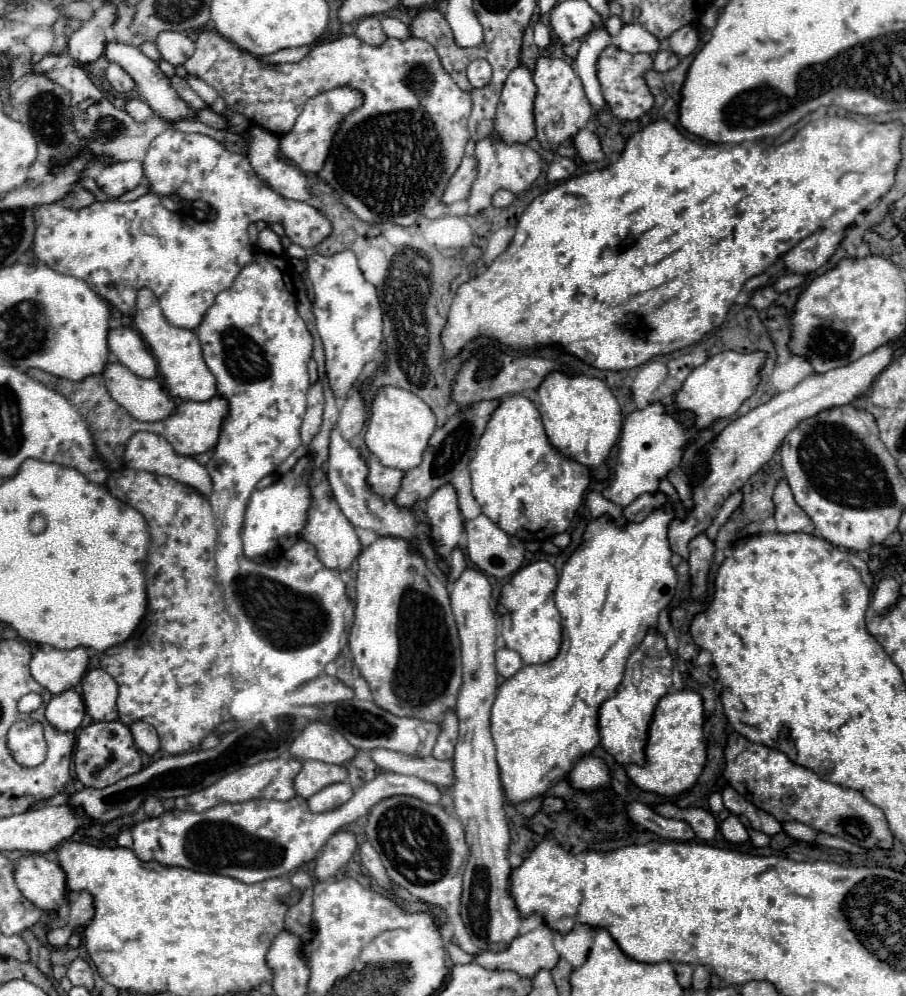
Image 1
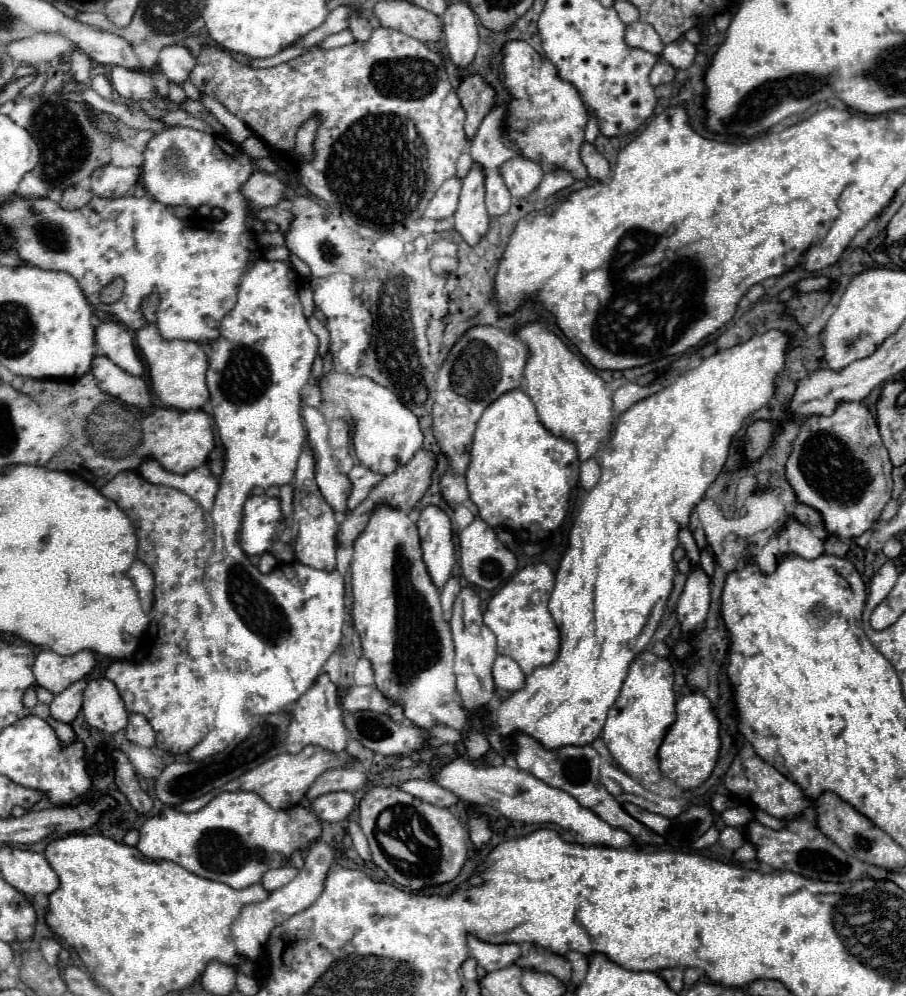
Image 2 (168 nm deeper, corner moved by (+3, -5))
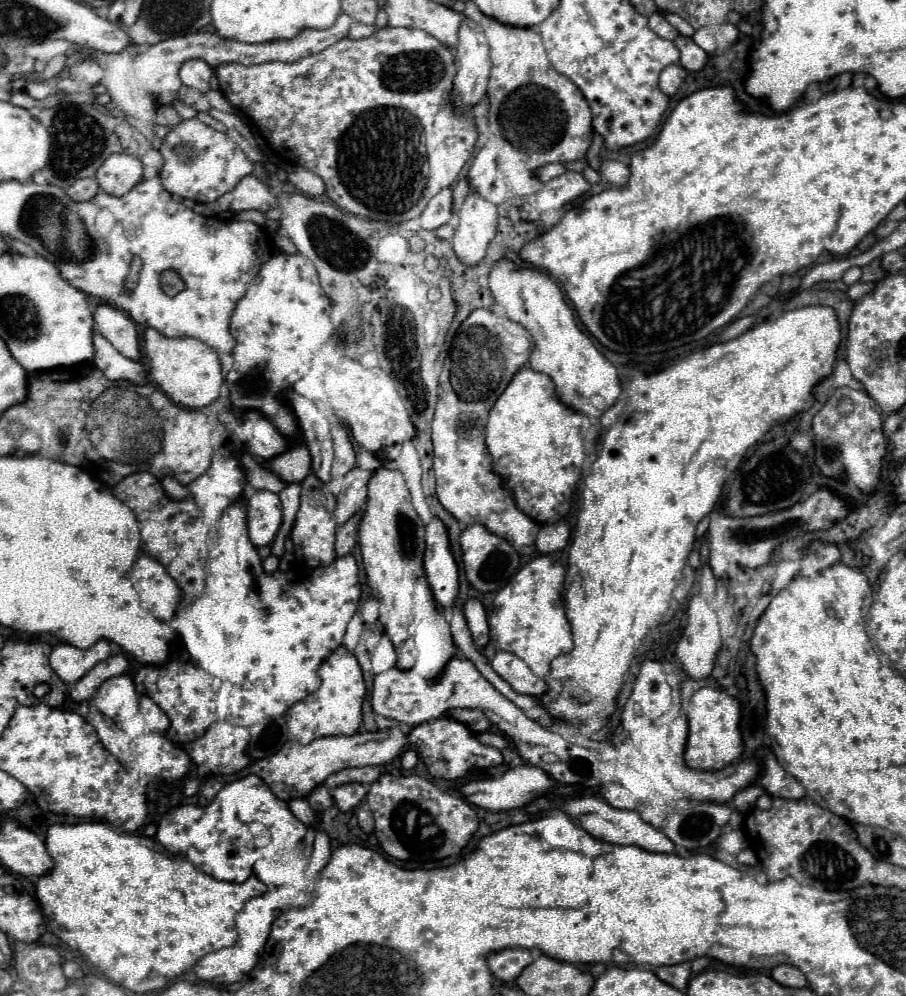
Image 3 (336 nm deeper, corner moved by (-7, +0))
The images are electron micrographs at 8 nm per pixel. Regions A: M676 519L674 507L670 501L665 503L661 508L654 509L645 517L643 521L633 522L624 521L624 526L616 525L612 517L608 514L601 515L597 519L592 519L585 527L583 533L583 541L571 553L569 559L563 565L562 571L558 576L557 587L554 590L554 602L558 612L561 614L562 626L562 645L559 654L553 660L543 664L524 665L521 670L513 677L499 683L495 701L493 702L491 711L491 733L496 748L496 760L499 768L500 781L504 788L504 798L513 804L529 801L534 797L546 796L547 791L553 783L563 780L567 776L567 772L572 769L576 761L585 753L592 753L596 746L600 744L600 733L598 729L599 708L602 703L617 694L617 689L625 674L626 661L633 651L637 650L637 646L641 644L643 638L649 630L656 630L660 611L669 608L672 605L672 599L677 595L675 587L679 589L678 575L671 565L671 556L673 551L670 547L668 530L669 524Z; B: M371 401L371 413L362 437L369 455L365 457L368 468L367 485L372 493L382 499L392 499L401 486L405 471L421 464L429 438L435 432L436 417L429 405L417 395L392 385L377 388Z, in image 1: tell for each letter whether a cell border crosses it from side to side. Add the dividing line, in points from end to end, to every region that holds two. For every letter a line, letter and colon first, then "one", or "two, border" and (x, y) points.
A: one
B: two, border (369, 455), (373, 455), (385, 466), (399, 468), (404, 471)

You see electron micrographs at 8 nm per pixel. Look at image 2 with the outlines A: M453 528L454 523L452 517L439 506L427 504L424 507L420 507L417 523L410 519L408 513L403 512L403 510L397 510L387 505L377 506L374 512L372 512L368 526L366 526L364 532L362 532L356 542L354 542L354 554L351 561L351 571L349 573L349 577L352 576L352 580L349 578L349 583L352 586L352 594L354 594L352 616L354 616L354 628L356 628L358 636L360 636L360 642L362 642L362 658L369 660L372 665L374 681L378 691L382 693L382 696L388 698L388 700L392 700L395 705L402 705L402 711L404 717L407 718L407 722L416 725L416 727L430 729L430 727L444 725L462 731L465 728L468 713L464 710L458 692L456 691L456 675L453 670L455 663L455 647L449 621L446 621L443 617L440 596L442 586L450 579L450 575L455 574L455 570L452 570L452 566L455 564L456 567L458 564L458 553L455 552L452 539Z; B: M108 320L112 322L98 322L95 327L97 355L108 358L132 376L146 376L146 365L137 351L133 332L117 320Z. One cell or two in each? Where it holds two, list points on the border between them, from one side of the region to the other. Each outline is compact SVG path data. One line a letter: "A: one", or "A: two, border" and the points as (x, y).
A: two, border (417, 523), (423, 564), (431, 581), (439, 589)
B: one

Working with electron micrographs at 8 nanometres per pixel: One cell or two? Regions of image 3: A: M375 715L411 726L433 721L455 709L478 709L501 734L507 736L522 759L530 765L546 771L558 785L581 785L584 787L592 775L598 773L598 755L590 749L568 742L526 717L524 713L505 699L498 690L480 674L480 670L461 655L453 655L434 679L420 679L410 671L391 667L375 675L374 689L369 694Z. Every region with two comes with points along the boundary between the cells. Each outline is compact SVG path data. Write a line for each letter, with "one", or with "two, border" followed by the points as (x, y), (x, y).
A: one

